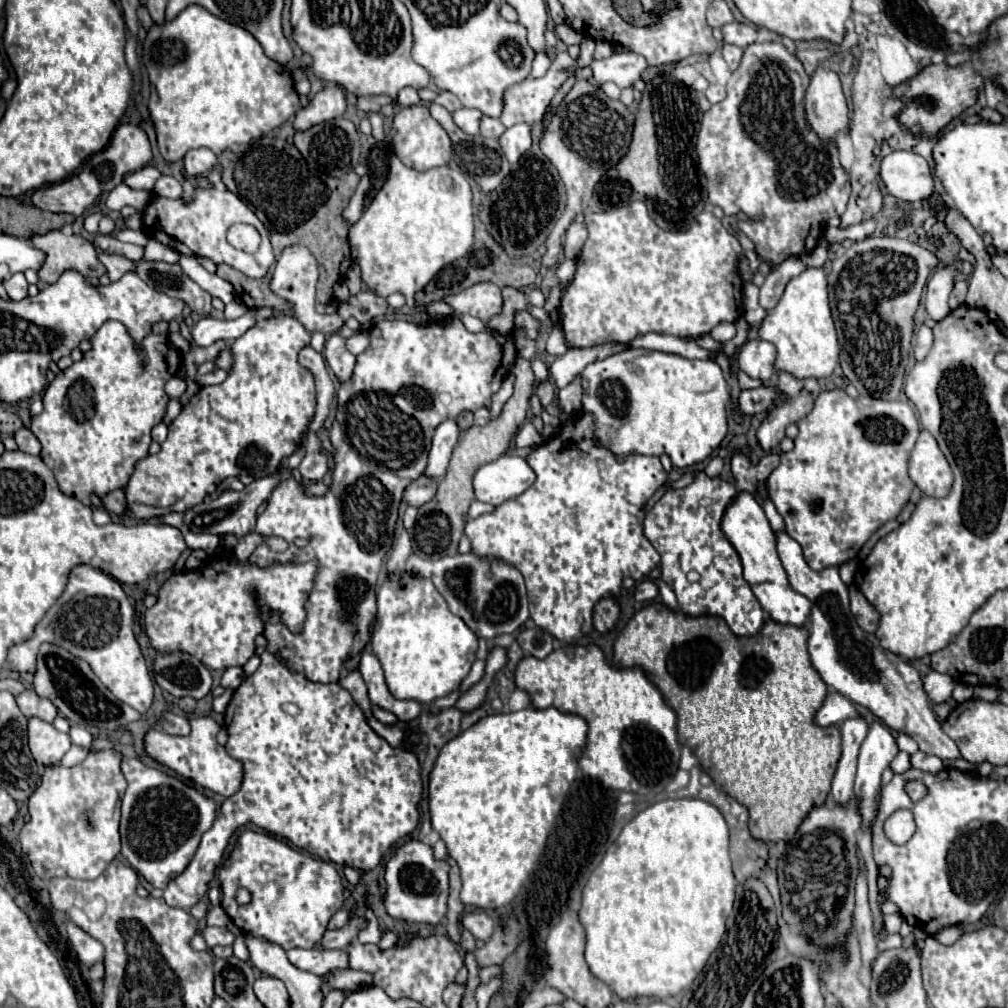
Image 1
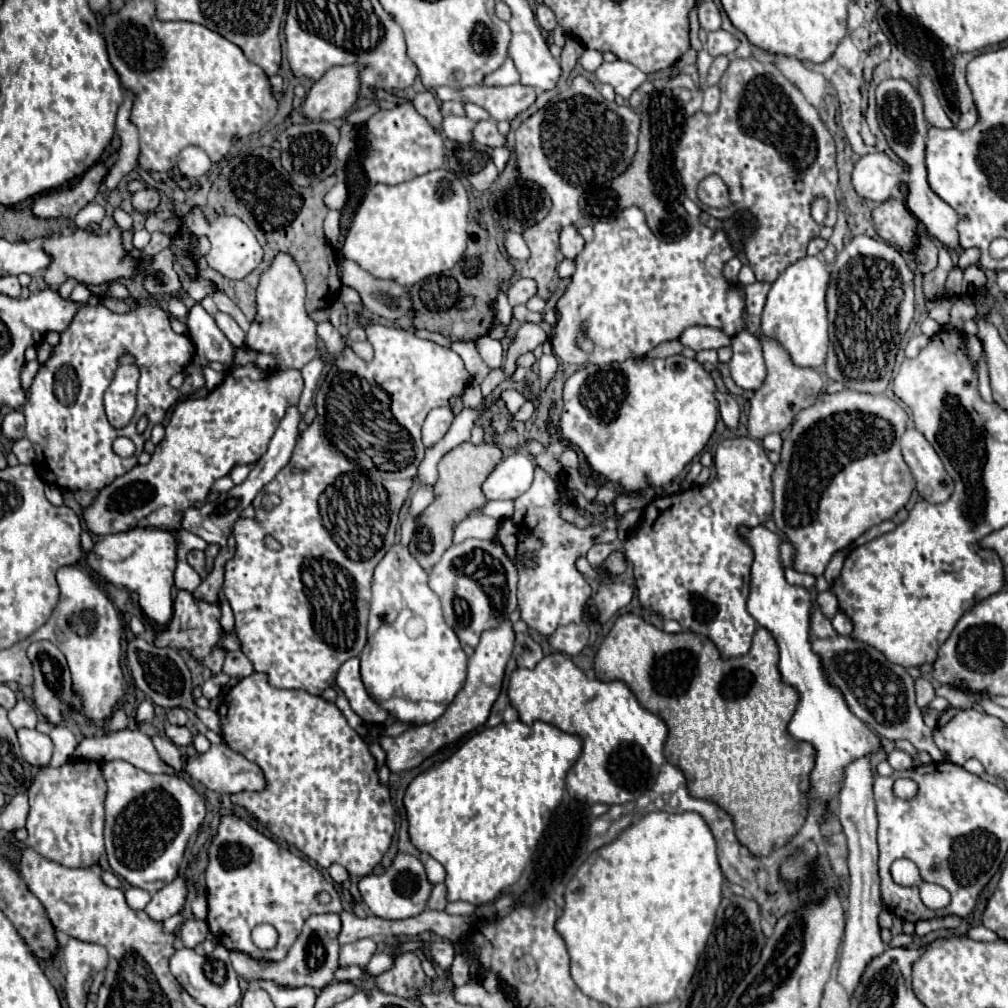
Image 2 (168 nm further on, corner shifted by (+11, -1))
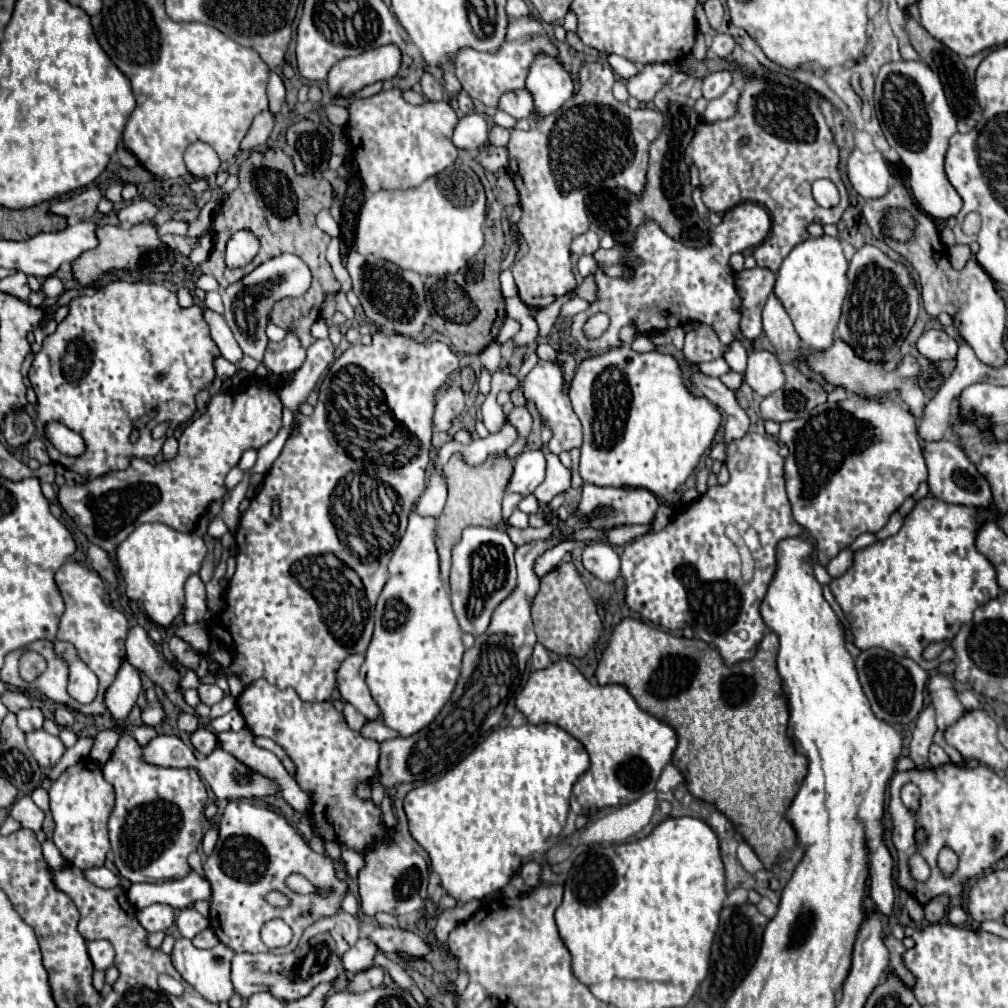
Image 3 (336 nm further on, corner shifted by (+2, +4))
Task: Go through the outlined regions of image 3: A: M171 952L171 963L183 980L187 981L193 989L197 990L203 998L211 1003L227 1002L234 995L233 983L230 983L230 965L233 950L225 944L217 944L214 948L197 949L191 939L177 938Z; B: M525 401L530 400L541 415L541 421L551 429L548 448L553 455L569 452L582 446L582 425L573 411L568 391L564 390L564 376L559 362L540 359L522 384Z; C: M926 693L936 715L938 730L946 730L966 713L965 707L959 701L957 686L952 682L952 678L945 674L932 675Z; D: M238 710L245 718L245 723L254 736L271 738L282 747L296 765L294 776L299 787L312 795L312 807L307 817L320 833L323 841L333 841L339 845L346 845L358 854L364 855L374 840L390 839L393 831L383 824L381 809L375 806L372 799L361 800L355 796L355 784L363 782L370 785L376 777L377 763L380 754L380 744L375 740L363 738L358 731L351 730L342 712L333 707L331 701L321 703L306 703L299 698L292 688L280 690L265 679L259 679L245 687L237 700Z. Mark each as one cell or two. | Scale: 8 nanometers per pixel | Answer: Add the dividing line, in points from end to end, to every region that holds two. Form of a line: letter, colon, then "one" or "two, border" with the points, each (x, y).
A: one
B: one
C: one
D: one

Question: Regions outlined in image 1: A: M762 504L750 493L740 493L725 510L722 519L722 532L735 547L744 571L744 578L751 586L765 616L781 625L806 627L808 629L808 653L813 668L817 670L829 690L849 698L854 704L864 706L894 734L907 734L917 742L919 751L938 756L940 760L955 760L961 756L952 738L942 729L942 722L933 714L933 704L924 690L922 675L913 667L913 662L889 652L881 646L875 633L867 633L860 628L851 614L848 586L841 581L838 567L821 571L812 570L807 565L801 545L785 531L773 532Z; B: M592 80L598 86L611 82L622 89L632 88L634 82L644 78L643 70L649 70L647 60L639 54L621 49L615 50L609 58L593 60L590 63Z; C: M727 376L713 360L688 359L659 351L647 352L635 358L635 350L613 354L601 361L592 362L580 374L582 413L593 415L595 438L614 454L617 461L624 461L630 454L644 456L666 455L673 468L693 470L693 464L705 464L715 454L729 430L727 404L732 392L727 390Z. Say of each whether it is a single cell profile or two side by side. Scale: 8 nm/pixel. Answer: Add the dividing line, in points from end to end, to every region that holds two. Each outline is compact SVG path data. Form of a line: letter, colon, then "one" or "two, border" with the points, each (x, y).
A: two, border (776, 532), (776, 552), (788, 582), (795, 590), (802, 593), (811, 604), (806, 626)
B: one
C: one

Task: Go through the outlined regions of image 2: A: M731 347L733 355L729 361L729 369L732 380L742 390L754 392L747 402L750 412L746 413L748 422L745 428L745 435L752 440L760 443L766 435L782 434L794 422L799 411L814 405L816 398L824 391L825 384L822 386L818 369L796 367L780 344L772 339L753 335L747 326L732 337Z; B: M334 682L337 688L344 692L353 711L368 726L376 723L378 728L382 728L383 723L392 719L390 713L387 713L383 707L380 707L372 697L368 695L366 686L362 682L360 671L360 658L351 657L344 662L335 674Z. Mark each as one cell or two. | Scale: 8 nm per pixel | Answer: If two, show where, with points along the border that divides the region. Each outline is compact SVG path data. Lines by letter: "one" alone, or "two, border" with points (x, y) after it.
A: two, border (761, 338), (766, 373), (760, 386), (752, 391)
B: one

